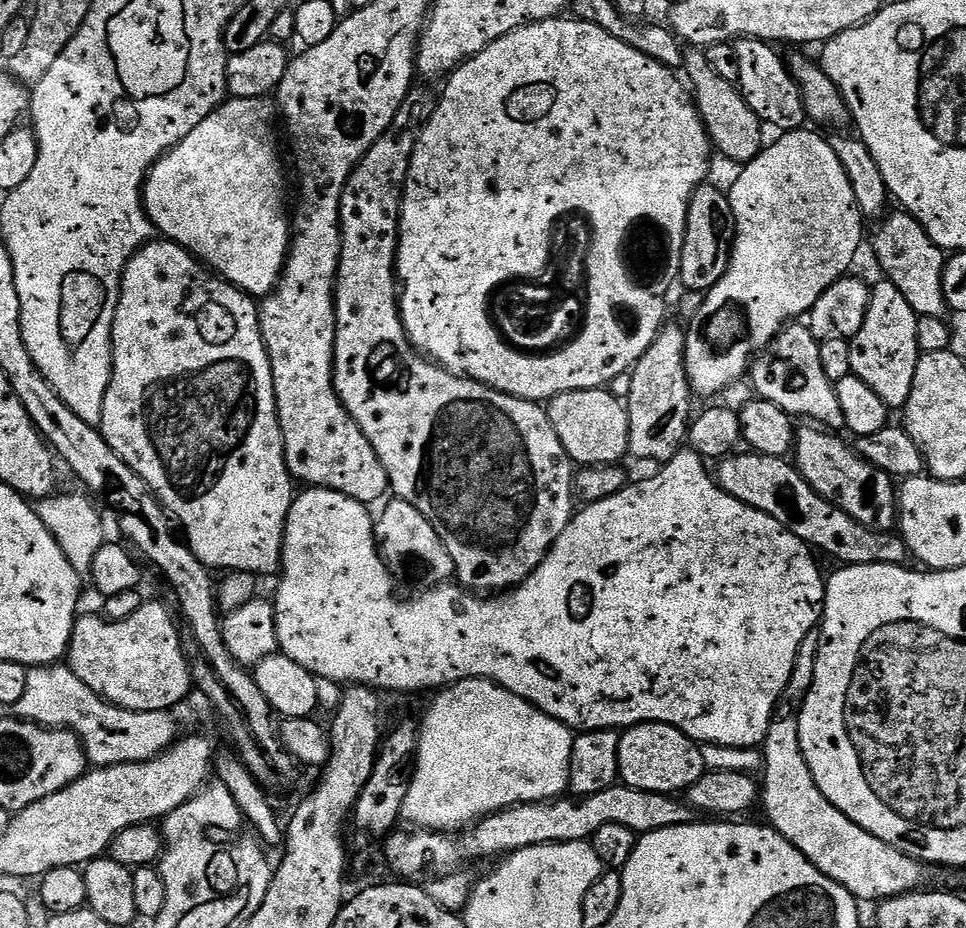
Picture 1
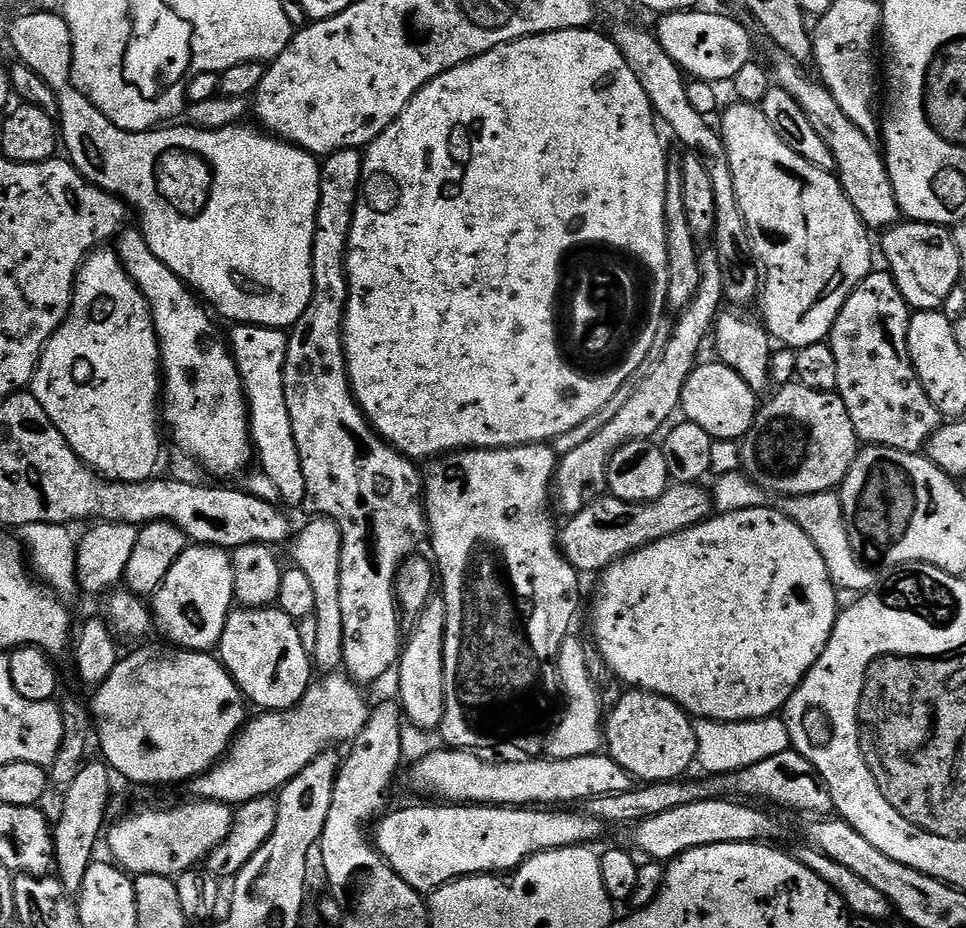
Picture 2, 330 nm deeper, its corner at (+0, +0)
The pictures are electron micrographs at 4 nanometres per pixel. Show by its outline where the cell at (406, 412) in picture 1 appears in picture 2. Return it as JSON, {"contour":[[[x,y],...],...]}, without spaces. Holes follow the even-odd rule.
{"contour":[[[551,443],[542,444],[515,444],[512,448],[465,448],[455,452],[447,453],[439,458],[433,459],[422,472],[422,503],[424,515],[428,517],[428,532],[430,540],[432,536],[432,552],[435,567],[438,569],[439,579],[442,581],[442,595],[446,606],[446,634],[444,635],[444,717],[438,729],[438,736],[441,736],[443,743],[450,748],[463,748],[465,750],[484,750],[480,748],[496,748],[499,744],[509,744],[512,748],[517,748],[520,754],[536,754],[545,747],[549,735],[556,728],[562,715],[562,689],[558,679],[558,661],[560,658],[560,648],[564,645],[564,640],[573,631],[572,619],[576,616],[576,603],[580,600],[580,580],[572,563],[564,557],[558,543],[558,523],[552,517],[553,509],[550,507],[550,493],[554,488],[554,477],[556,475],[556,465],[558,463],[558,453]]]}

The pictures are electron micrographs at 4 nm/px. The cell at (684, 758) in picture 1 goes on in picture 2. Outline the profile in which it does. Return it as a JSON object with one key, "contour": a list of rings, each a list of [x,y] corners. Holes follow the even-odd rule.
{"contour":[[[628,690],[611,705],[606,716],[606,752],[618,762],[632,777],[640,782],[678,780],[685,775],[688,767],[696,764],[696,730],[693,721],[684,709],[673,700],[660,696],[657,692]]]}

